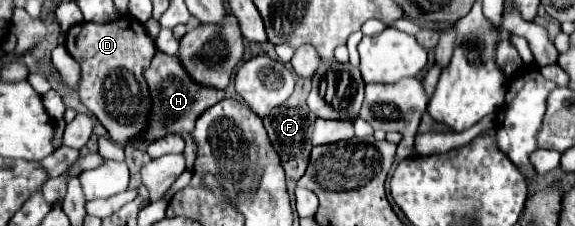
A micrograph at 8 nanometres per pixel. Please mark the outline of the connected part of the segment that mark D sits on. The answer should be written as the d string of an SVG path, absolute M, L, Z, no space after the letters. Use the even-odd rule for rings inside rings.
M123 16L105 24L81 22L67 30L65 48L81 64L79 98L105 126L111 140L121 146L131 146L133 140L143 138L153 108L143 70L155 56L155 42L145 26L133 16Z

